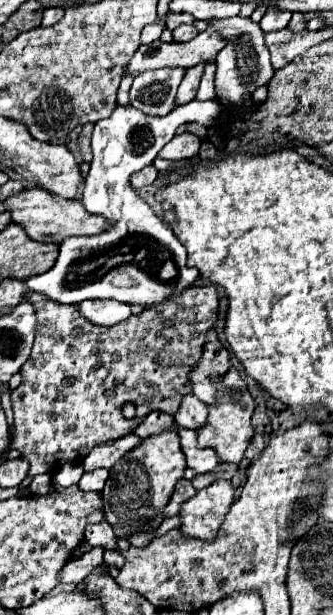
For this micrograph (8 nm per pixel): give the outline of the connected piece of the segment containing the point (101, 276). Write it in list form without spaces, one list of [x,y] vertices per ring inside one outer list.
[[[191,101],[187,105],[175,107],[165,117],[149,117],[141,113],[135,107],[115,107],[111,117],[101,119],[95,123],[91,147],[93,147],[93,161],[91,171],[85,177],[85,189],[83,189],[83,207],[93,215],[103,215],[113,227],[93,235],[93,237],[69,237],[63,239],[59,245],[59,259],[53,269],[49,269],[45,275],[33,275],[25,281],[25,285],[37,293],[47,295],[49,299],[57,303],[81,303],[85,299],[115,299],[129,305],[143,305],[149,307],[153,303],[161,303],[169,297],[181,295],[181,291],[189,289],[195,279],[199,277],[199,271],[193,267],[187,267],[187,251],[179,243],[179,239],[173,235],[171,227],[159,219],[153,209],[137,195],[137,191],[131,187],[129,177],[135,171],[141,171],[143,167],[151,165],[157,153],[163,149],[165,143],[169,143],[175,137],[175,131],[183,123],[199,123],[203,127],[213,127],[221,123],[221,117],[225,113],[225,107],[217,101]]]

